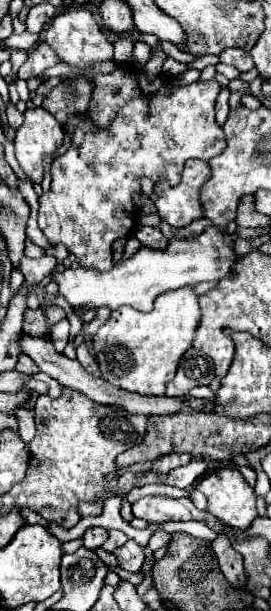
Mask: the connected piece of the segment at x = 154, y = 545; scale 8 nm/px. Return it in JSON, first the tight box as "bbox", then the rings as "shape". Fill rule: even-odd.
{"bbox":[148,532,170,552],"shape":[[[154,532],[152,538],[150,538],[150,542],[148,542],[148,548],[154,552],[154,550],[166,546],[168,542],[170,542],[170,534],[166,534],[166,532]]]}

